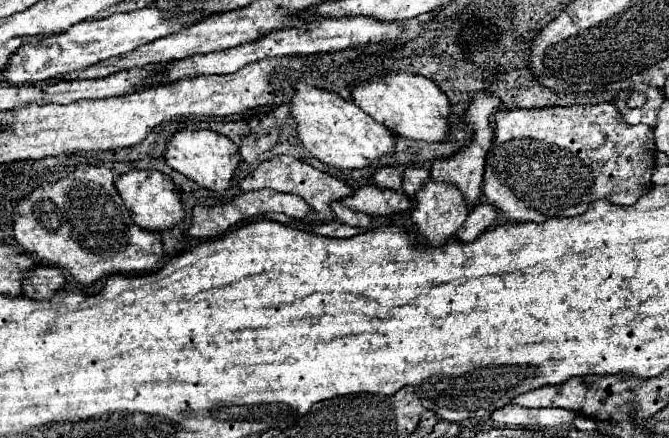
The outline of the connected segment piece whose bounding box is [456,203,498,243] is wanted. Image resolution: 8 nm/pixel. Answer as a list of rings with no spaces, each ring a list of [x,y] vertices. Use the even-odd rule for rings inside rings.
[[[490,203],[476,205],[476,207],[470,211],[468,219],[462,223],[462,227],[458,229],[458,233],[456,233],[458,239],[464,241],[464,243],[474,241],[474,237],[478,237],[480,233],[484,233],[484,231],[494,223],[496,215],[498,215],[498,209],[496,209],[494,205],[490,205]]]

